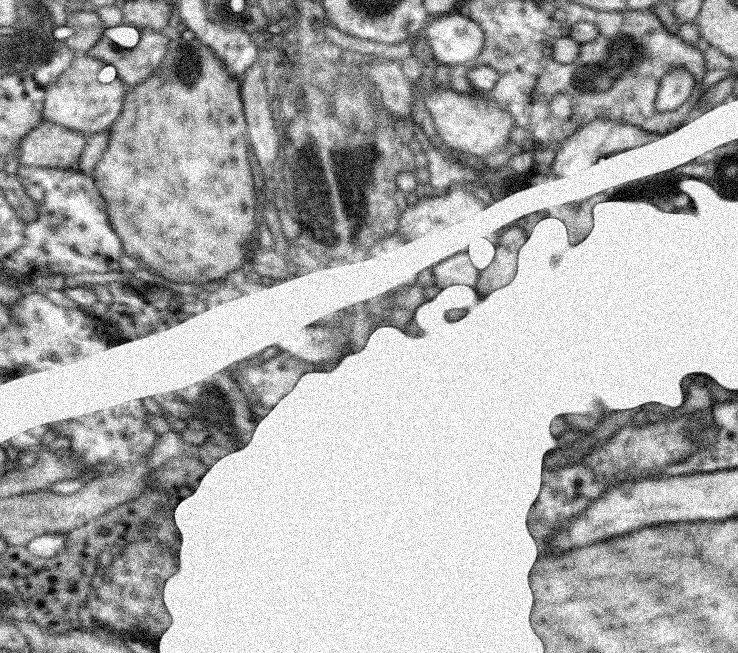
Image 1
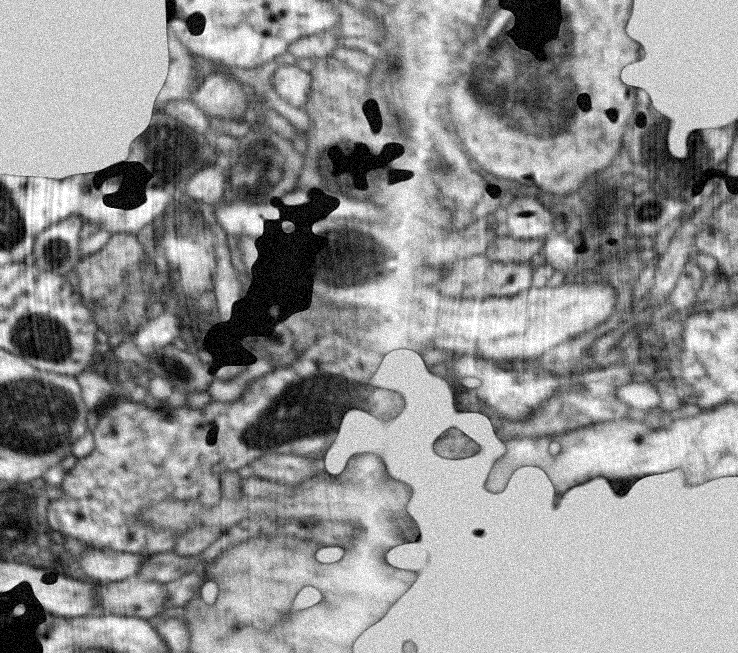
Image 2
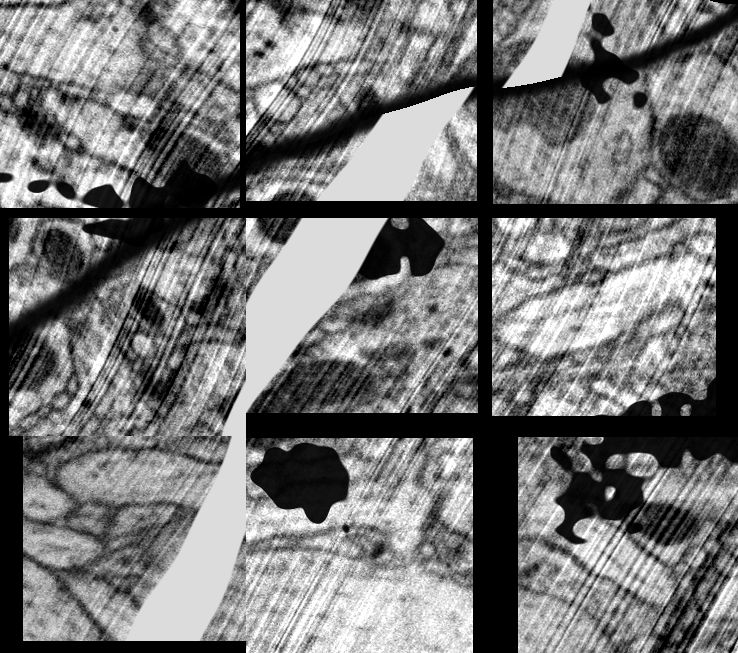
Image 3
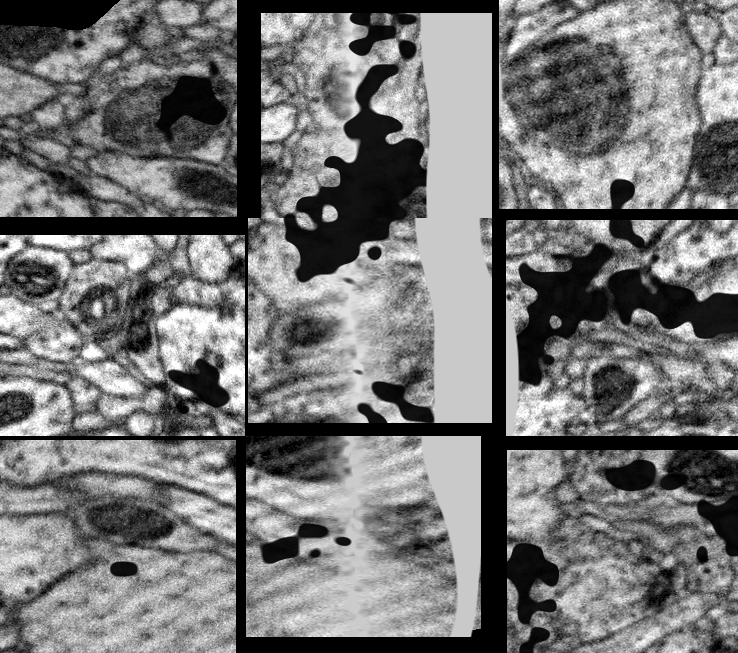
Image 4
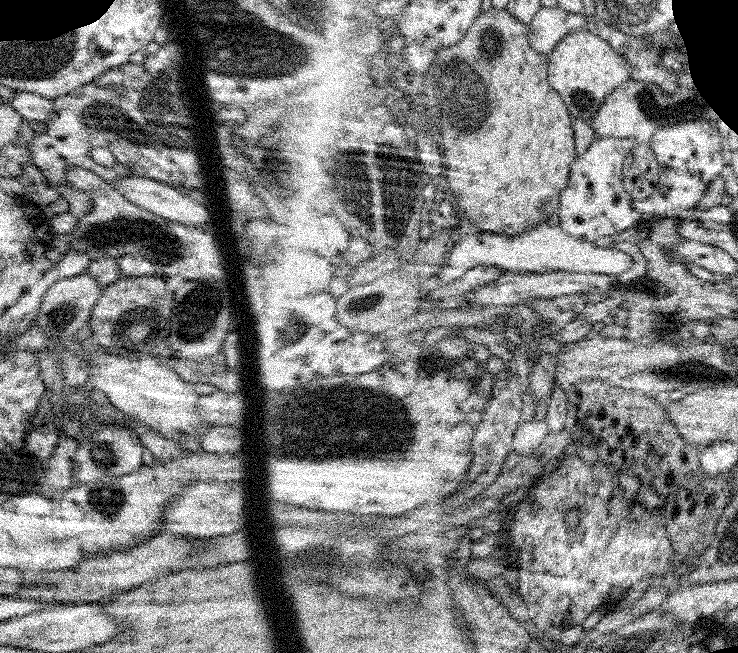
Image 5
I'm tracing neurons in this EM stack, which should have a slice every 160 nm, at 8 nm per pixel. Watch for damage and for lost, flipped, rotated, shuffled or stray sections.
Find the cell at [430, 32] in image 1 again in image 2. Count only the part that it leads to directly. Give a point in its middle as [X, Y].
[293, 85]

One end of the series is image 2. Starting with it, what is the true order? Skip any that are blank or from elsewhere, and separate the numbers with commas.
2, 3, 4, 5, 1

